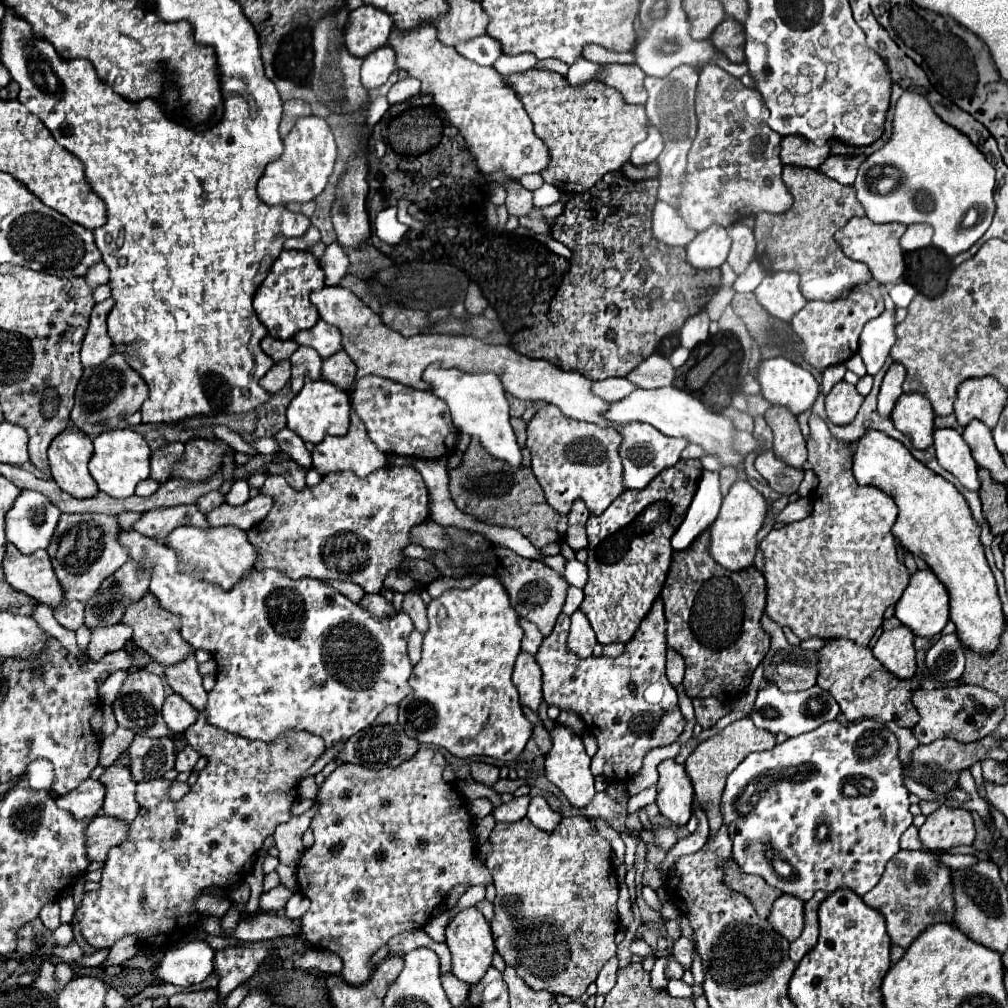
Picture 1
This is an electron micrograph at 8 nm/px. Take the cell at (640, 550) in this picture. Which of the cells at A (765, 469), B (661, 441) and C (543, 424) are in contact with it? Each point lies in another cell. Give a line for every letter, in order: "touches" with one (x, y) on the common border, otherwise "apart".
A: apart
B: touches (653, 479)
C: touches (608, 506)

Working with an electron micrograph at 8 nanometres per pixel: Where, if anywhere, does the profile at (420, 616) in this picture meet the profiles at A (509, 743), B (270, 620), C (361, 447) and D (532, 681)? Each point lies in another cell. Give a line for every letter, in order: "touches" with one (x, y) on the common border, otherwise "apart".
A: touches (427, 619)
B: touches (409, 616)
C: apart
D: apart

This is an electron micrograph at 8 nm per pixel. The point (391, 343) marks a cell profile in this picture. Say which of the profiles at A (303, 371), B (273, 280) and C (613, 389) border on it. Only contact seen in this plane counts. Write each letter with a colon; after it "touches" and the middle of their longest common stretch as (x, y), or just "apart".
A: apart
B: touches (313, 303)
C: touches (596, 394)

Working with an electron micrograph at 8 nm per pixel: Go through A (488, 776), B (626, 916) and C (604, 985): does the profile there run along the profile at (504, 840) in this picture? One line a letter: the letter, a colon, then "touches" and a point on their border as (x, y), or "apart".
A: apart
B: touches (616, 905)
C: touches (602, 967)

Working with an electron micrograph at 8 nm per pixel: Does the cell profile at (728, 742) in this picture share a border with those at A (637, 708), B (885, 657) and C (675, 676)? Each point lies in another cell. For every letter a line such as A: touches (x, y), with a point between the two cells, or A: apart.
A: apart
B: apart
C: apart

